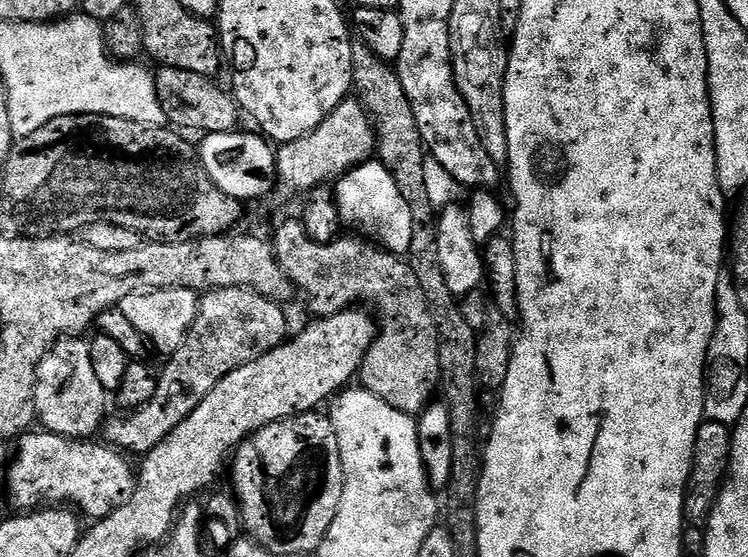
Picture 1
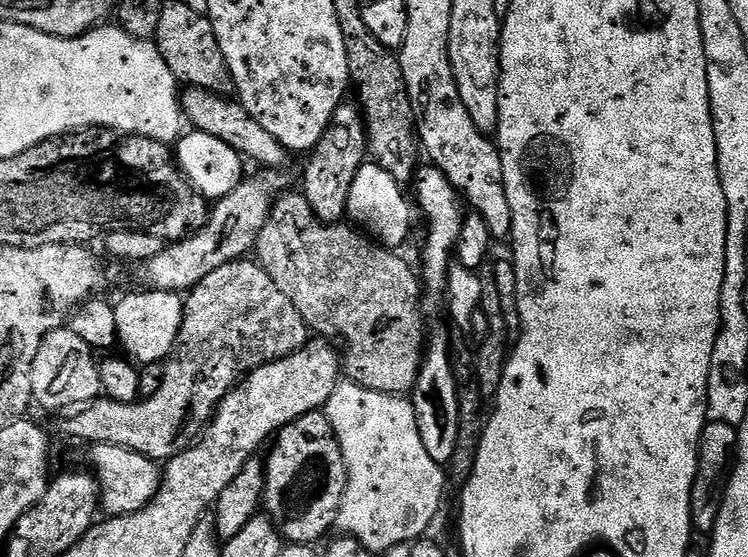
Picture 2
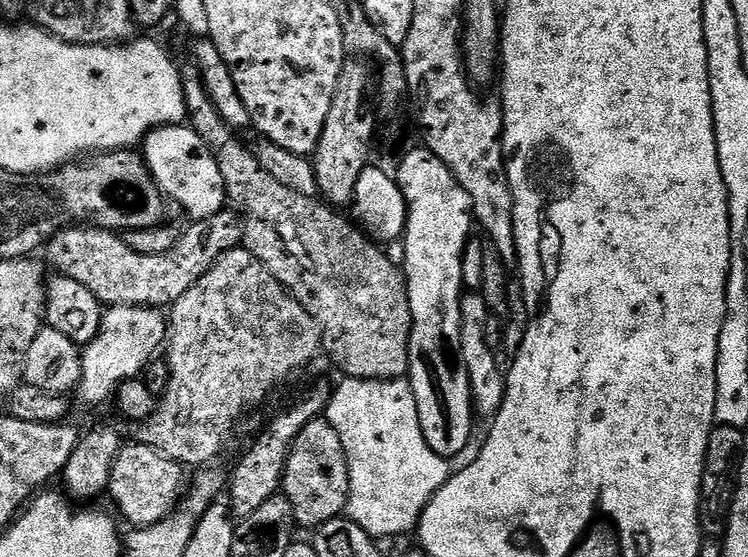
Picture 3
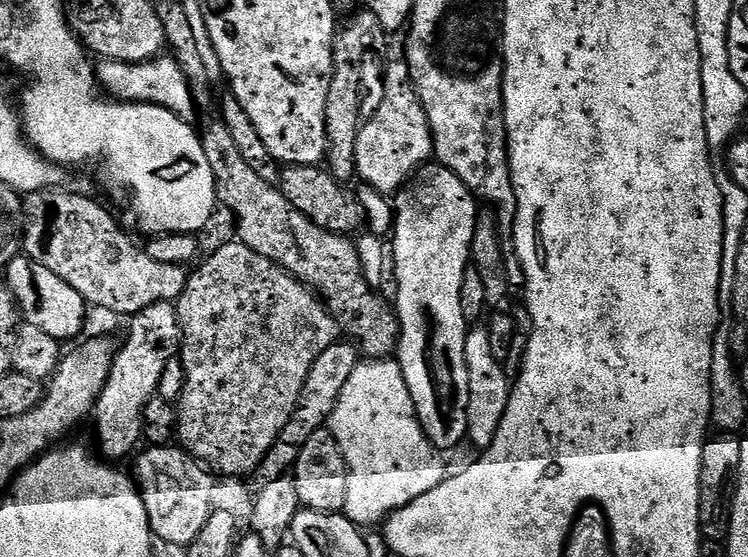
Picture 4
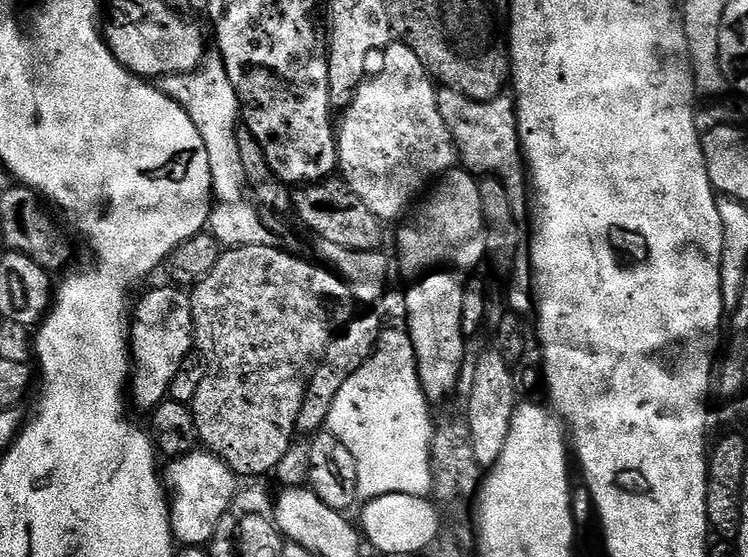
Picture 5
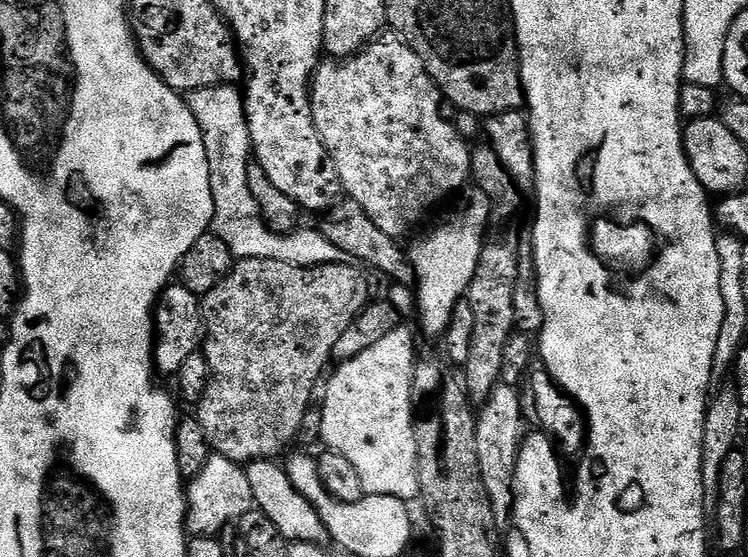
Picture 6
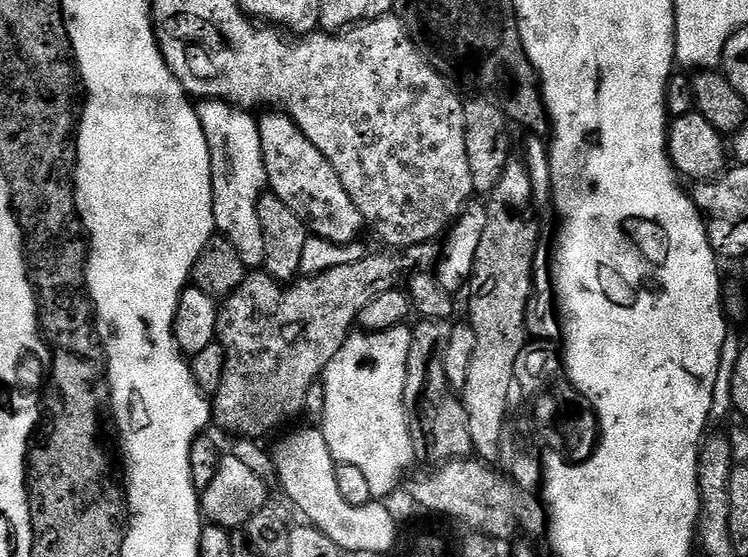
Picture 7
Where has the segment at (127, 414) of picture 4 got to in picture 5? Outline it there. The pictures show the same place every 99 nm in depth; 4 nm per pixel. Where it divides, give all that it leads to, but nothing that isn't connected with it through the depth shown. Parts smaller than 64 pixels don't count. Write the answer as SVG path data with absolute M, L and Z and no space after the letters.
M167 287L150 289L137 304L134 304L134 315L130 320L130 404L133 409L136 407L144 414L151 413L152 409L168 399L170 382L174 382L178 366L182 366L182 362L186 362L193 355L196 343L191 295L183 287Z

